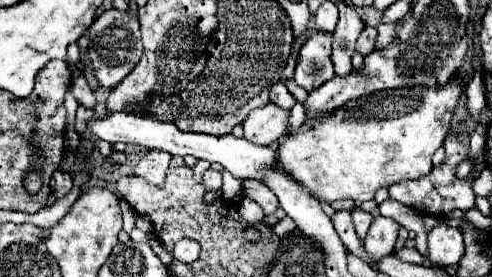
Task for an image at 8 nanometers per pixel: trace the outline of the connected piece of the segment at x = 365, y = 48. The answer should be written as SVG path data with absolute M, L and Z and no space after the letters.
M364 28L356 42L356 52L362 56L368 56L374 48L374 40L376 40L376 28Z

